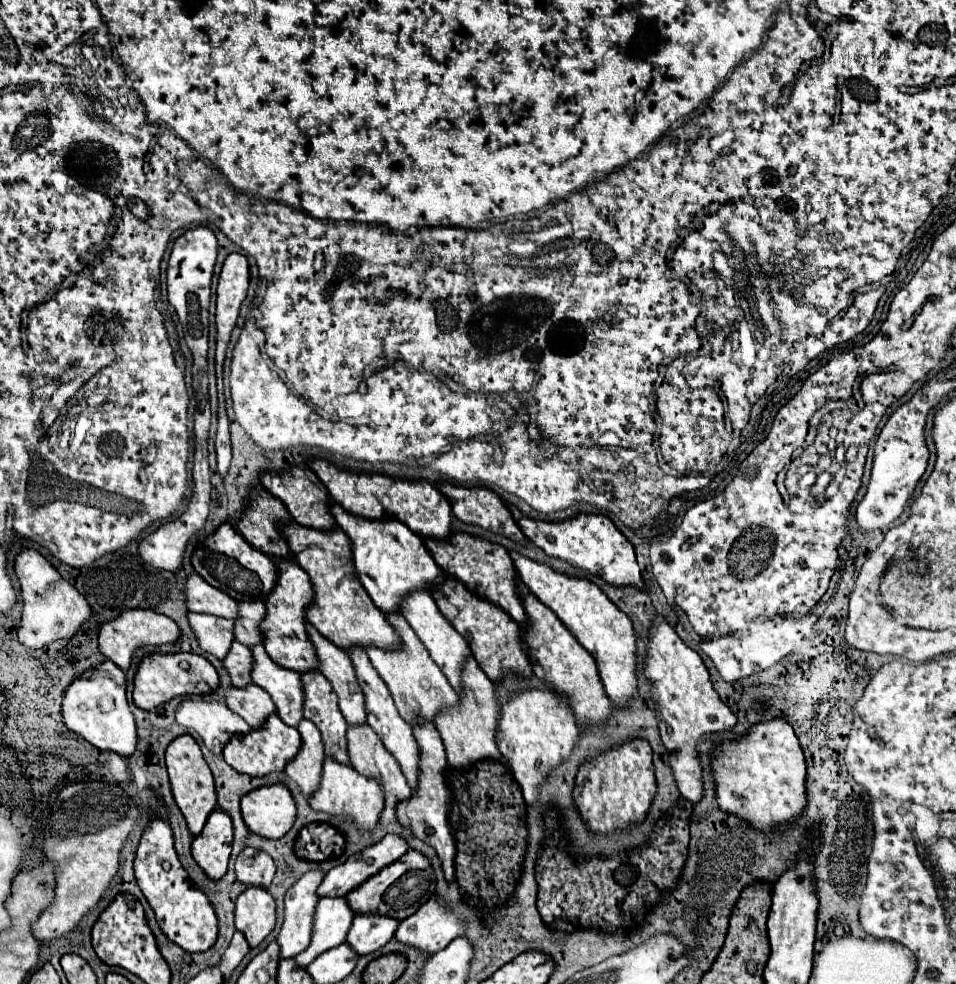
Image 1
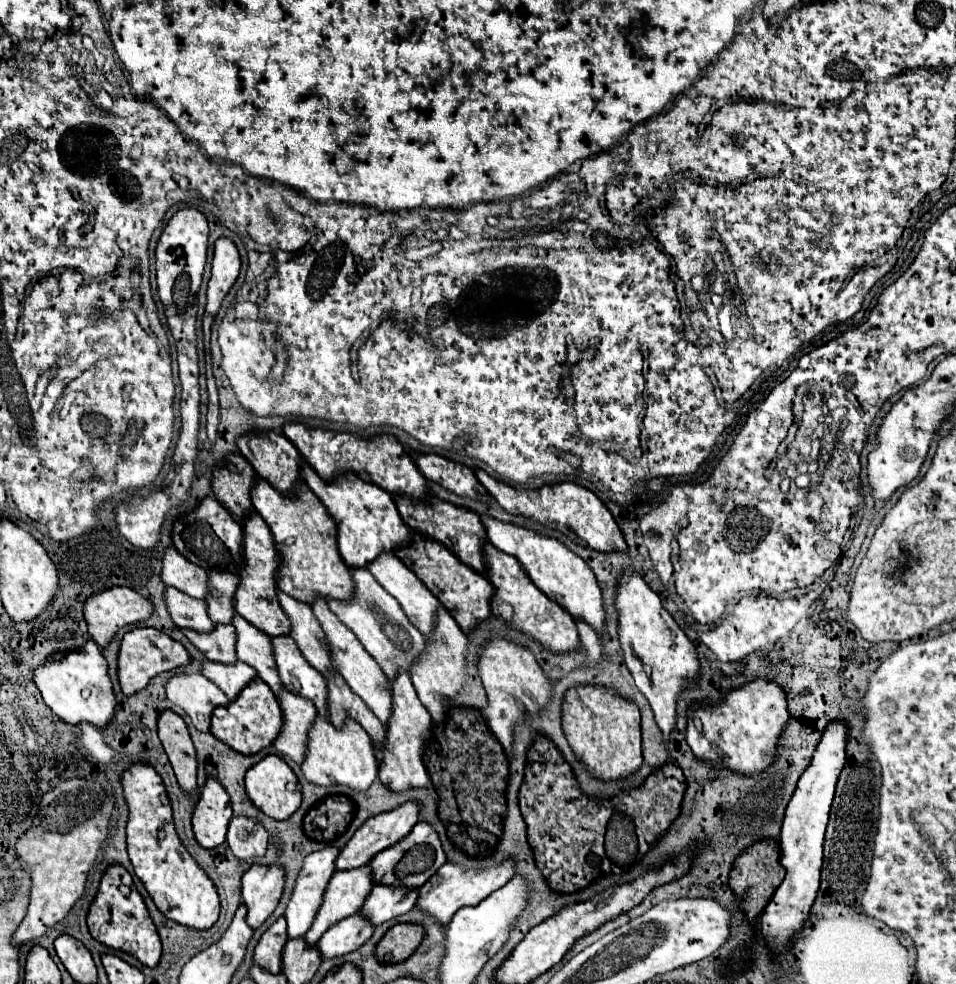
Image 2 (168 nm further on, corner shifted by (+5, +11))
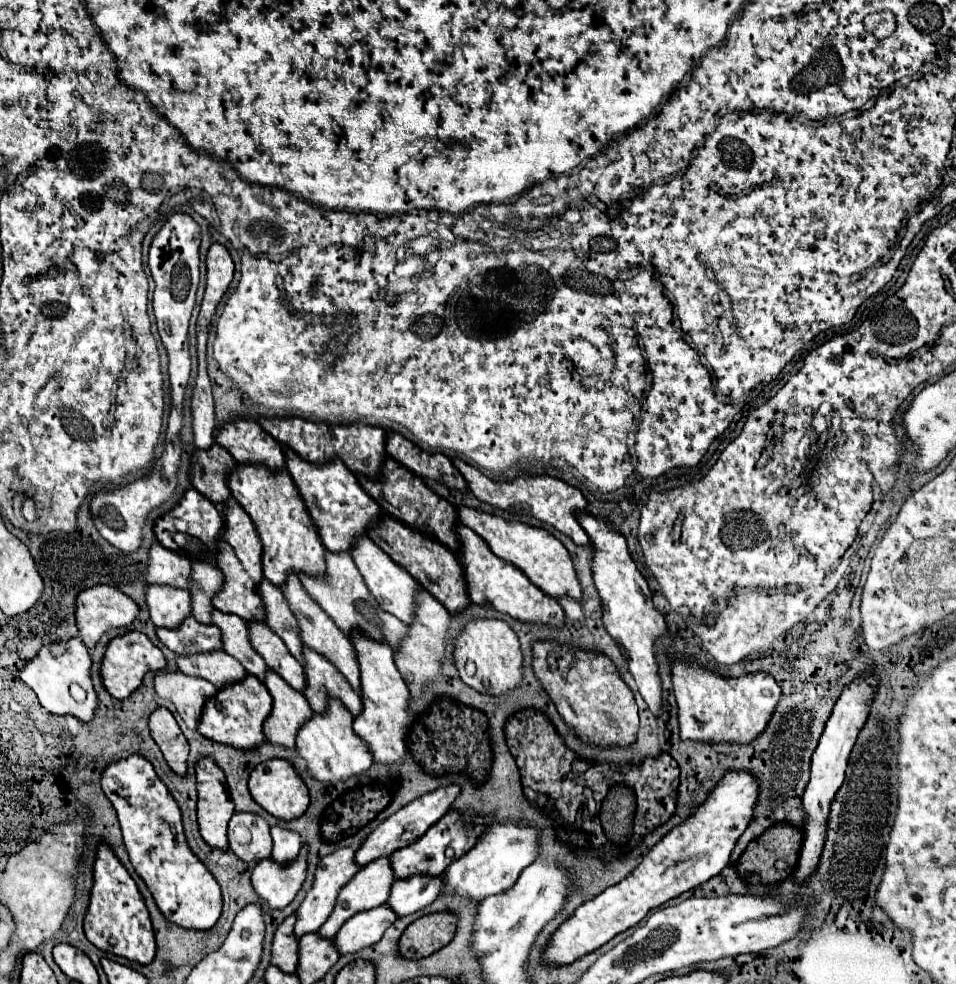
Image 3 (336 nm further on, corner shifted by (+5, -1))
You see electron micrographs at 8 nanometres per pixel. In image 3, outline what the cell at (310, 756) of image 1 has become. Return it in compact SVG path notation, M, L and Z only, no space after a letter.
M268 668L264 678L266 688L272 694L272 712L264 722L264 736L272 744L280 744L284 748L294 748L296 732L300 730L302 722L312 716L312 708L308 706L302 692L294 690L280 674Z

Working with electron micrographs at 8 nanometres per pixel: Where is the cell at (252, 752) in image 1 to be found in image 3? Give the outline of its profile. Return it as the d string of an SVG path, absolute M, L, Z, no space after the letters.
M246 674L244 680L224 686L212 698L206 700L200 716L198 732L214 742L222 742L234 748L242 748L242 750L256 748L266 740L262 732L262 724L268 718L270 710L272 710L272 698L268 688L256 676Z

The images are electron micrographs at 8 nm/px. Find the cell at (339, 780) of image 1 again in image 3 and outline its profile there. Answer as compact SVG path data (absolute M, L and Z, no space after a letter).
M338 698L328 700L324 714L312 714L308 722L302 724L296 736L296 752L306 760L308 772L320 782L340 782L354 774L362 774L372 766L374 758L368 744L352 730L354 716Z

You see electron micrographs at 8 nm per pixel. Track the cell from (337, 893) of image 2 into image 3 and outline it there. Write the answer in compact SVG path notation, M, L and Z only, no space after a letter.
M384 856L384 858L376 858L372 864L366 864L362 866L362 870L340 890L338 894L338 900L336 900L336 906L330 914L330 918L322 924L322 928L318 930L320 936L336 936L338 930L342 928L342 924L352 918L354 914L358 912L364 912L364 910L370 910L370 908L376 908L376 906L382 906L388 896L390 896L390 888L394 884L394 870L392 870L392 864L390 864L390 858Z

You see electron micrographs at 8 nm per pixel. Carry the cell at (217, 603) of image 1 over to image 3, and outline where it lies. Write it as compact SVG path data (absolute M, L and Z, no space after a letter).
M154 542L150 546L146 572L146 580L150 584L168 584L188 590L188 578L190 578L188 558L184 558L182 554L174 554L172 550L166 550L160 542Z

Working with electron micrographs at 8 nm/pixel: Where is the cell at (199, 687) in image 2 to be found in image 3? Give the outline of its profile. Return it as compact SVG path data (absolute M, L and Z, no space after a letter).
M164 672L154 678L154 690L176 706L190 730L196 730L204 702L216 694L218 688L204 678L188 676L184 672Z

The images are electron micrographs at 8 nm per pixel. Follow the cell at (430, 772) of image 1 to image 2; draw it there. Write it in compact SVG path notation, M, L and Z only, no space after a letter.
M400 672L398 678L392 682L392 694L394 694L394 710L392 718L388 722L388 750L384 754L376 754L380 758L380 782L390 790L412 790L412 788L430 788L430 776L424 766L424 746L432 734L432 718L424 704L420 702L408 672Z

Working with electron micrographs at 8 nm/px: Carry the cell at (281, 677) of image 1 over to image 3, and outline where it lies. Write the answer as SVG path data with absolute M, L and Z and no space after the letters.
M212 610L212 624L222 632L222 650L232 654L246 672L254 674L258 680L264 680L266 662L262 656L250 646L248 640L248 624L236 614L224 614L220 610Z

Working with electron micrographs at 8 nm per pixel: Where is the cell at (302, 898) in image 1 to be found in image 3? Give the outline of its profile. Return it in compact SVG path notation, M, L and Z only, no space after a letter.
M352 844L352 846L346 846L346 848L340 848L332 854L328 854L326 858L322 858L320 866L316 868L316 878L314 878L314 886L312 890L306 894L302 906L298 908L296 916L296 926L294 926L294 934L298 938L302 938L302 934L310 934L310 932L318 932L318 928L328 920L328 916L332 914L334 910L334 904L336 904L336 898L338 898L338 892L354 878L354 874L360 870L360 866L356 864L354 860L354 854L356 850L360 848L360 844Z

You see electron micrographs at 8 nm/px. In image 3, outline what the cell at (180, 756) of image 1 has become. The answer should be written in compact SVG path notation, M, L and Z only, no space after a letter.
M156 708L150 718L148 718L148 726L150 726L150 734L154 738L154 742L160 746L168 766L184 776L186 774L186 758L188 758L188 742L178 726L178 722L174 720L172 712L168 708Z

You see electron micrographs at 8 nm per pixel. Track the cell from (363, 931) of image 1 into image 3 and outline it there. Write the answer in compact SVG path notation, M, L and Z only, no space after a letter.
M414 874L412 878L396 880L392 886L392 894L388 904L398 916L408 916L422 906L432 904L444 886L444 874L440 878L432 878L426 874Z

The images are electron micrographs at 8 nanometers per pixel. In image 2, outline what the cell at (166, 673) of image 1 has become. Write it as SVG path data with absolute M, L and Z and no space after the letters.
M154 628L130 630L124 634L124 640L120 646L120 656L118 656L118 678L120 678L122 692L126 696L132 696L132 694L144 690L154 676L176 670L180 666L188 666L190 662L192 662L192 658L186 652L186 648L180 642L166 636L164 632L158 632Z

